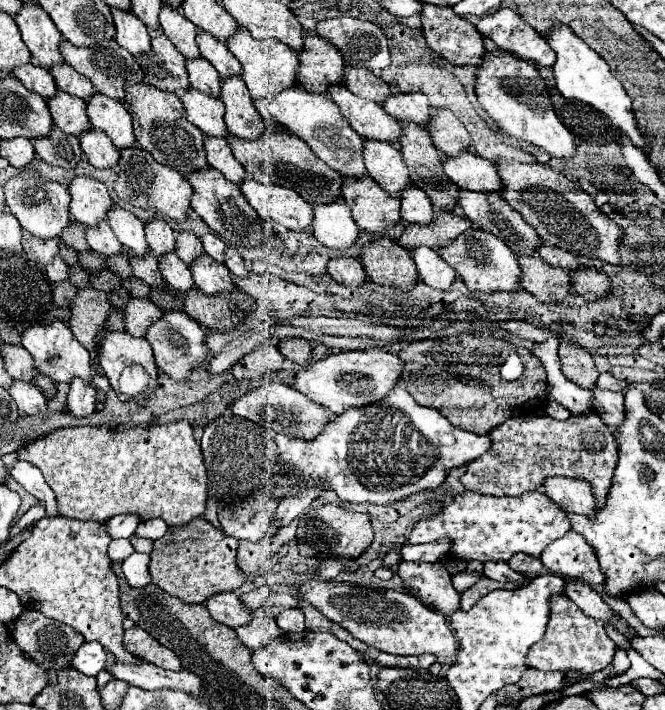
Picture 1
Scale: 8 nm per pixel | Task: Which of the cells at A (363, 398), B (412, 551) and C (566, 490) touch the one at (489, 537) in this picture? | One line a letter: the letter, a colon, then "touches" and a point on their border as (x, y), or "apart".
A: apart
B: touches (433, 541)
C: touches (556, 503)

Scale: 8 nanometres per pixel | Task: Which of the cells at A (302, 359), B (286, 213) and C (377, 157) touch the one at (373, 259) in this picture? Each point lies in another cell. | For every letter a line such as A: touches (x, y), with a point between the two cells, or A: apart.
A: apart
B: apart
C: apart

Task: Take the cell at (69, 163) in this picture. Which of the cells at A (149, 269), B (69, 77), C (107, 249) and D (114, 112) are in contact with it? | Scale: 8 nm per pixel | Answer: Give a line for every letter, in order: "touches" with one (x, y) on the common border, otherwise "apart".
A: apart
B: apart
C: apart
D: apart

